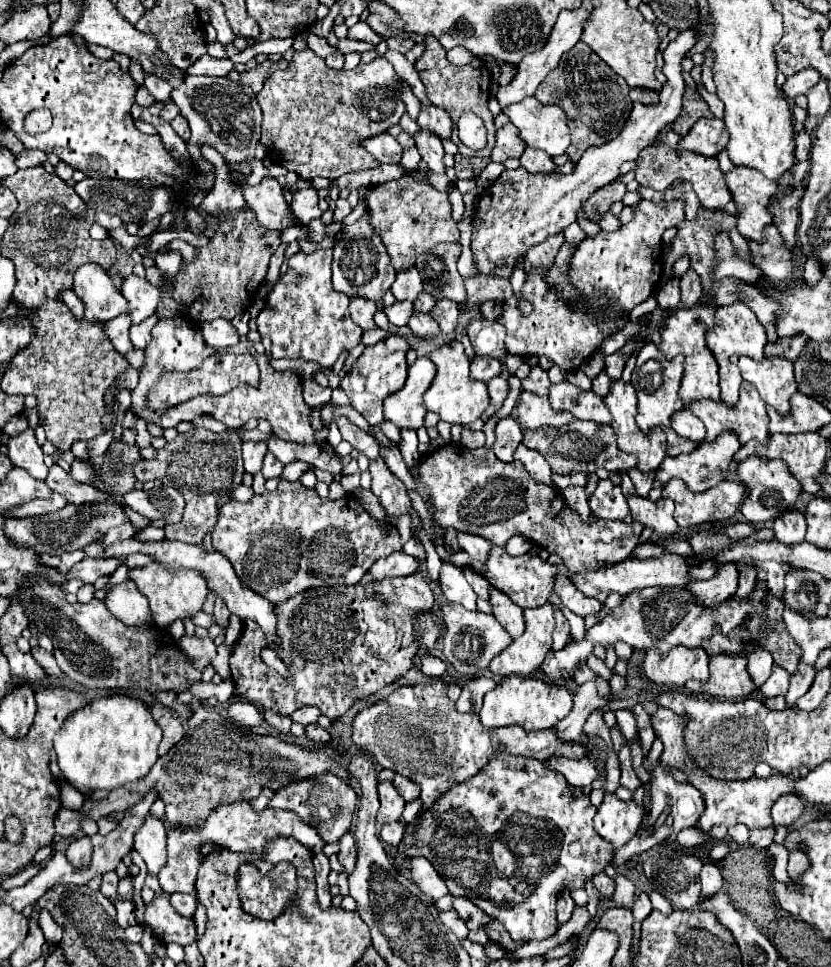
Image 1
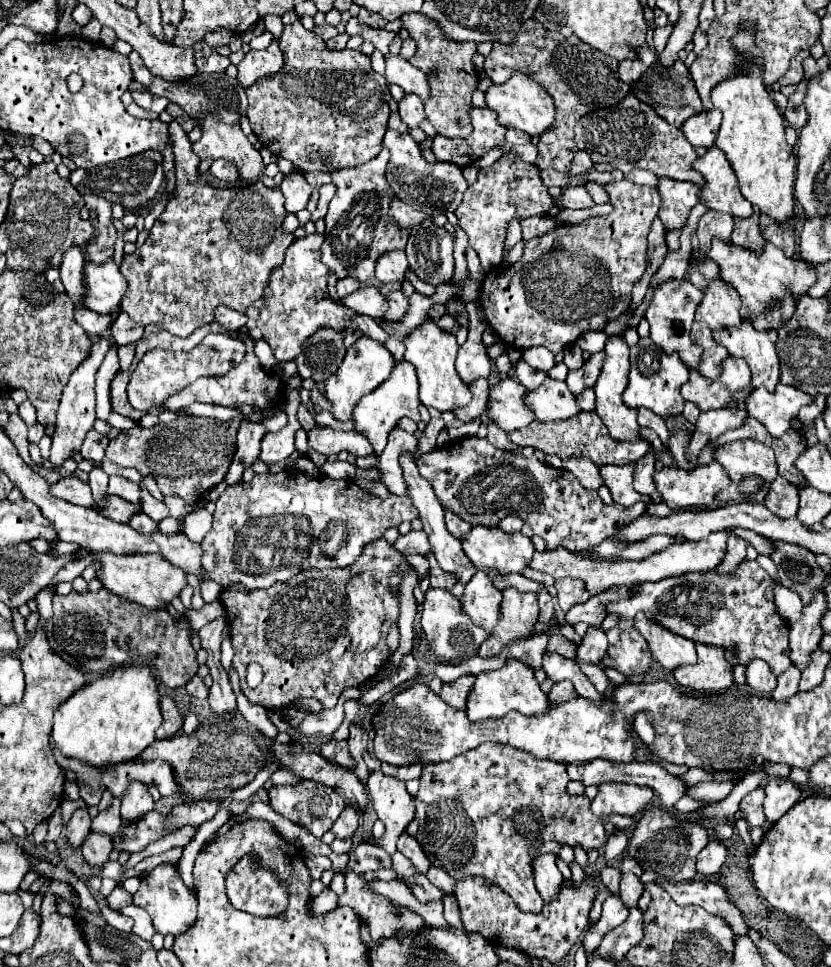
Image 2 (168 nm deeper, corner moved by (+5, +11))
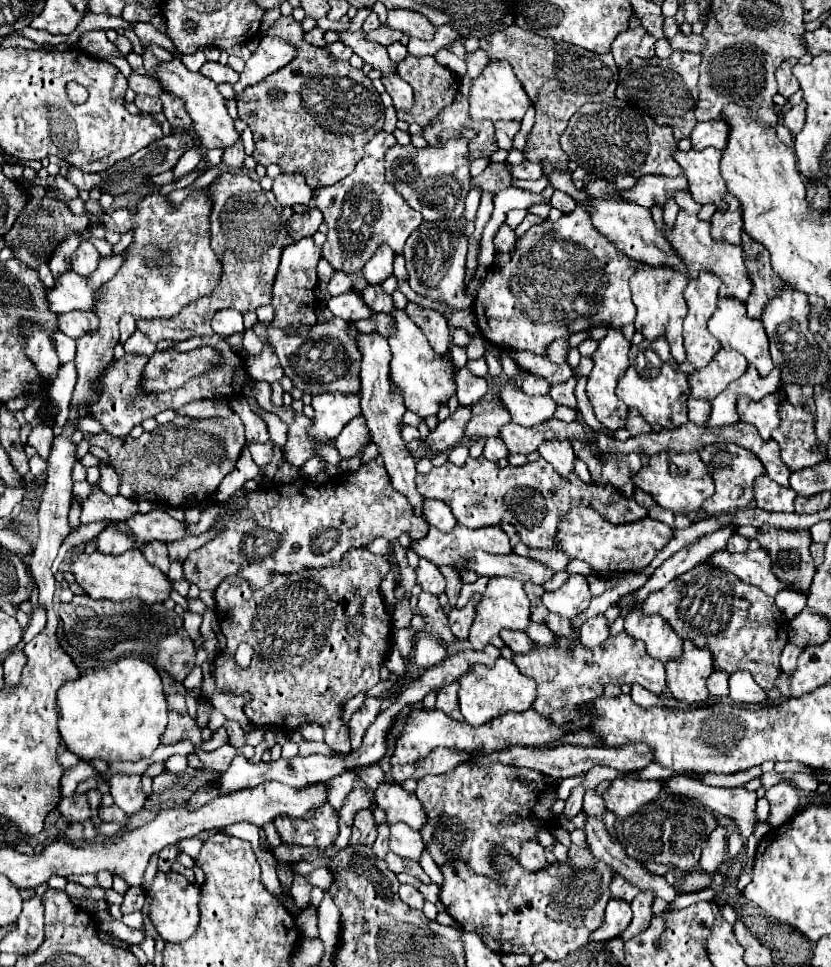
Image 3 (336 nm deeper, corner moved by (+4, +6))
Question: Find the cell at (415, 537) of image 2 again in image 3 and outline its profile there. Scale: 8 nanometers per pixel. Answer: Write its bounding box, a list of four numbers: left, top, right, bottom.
[409,525,513,569]

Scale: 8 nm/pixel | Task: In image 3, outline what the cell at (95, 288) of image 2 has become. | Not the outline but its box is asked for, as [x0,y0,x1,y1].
[49,271,97,313]

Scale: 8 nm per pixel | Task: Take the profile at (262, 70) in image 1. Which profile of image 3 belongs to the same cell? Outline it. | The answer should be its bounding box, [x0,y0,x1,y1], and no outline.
[233,37,295,93]

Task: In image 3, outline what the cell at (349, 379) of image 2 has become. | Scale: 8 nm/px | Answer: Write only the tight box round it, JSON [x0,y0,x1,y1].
[311,393,361,439]

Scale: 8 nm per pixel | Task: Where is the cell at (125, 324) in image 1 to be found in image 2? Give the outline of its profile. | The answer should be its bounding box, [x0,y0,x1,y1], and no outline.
[74,308,112,336]

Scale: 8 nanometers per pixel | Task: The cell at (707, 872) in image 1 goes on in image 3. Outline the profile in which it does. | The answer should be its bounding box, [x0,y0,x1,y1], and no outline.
[699,827,727,875]

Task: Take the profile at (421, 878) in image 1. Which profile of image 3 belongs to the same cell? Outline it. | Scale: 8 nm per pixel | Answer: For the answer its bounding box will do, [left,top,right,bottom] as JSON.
[389,823,423,861]

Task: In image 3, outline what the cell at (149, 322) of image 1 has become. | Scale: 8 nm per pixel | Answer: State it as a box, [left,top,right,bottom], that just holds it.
[119,315,135,343]

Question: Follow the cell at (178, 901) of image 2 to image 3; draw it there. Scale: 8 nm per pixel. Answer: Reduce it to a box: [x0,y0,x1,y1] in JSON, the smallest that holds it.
[149,871,199,943]

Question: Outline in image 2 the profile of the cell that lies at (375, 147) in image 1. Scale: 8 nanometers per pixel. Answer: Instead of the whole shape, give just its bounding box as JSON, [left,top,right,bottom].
[384,130,468,216]

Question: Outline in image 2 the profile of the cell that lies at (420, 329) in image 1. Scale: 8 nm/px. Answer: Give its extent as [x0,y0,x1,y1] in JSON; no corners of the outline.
[384,290,408,322]

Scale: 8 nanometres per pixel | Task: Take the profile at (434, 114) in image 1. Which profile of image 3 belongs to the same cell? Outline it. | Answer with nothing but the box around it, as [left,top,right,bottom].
[341,31,397,75]

